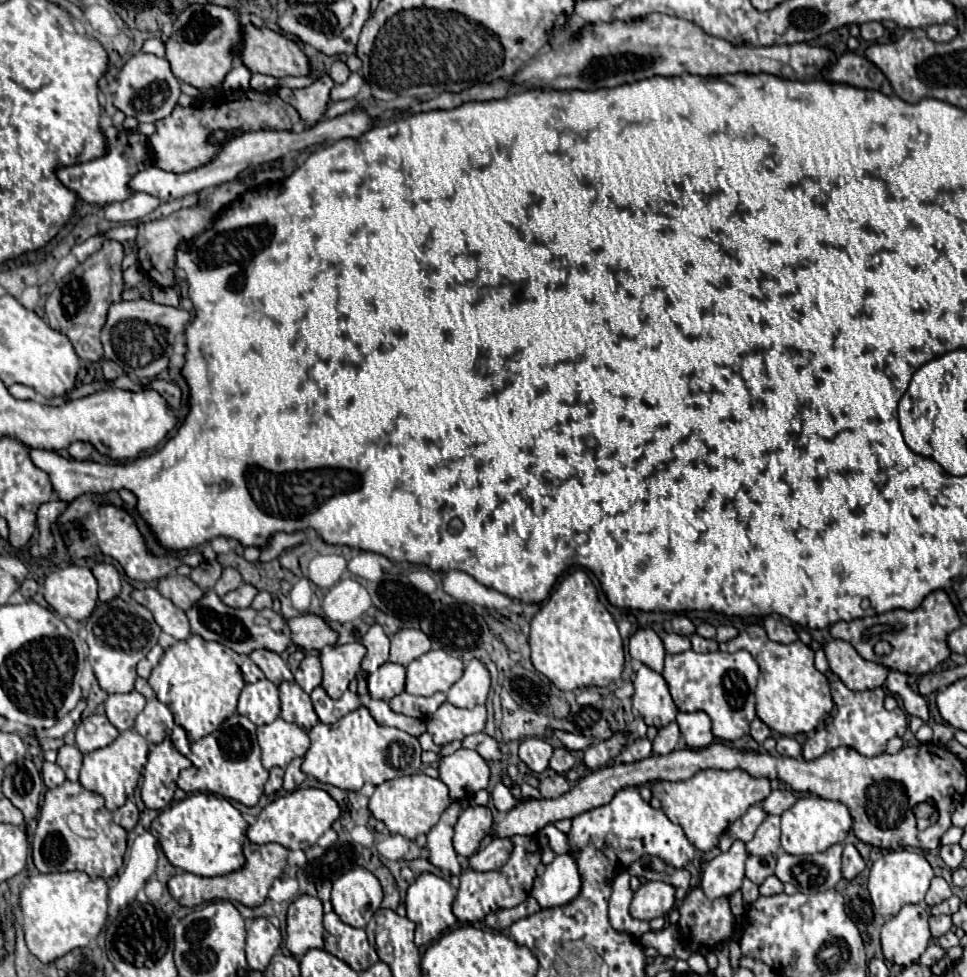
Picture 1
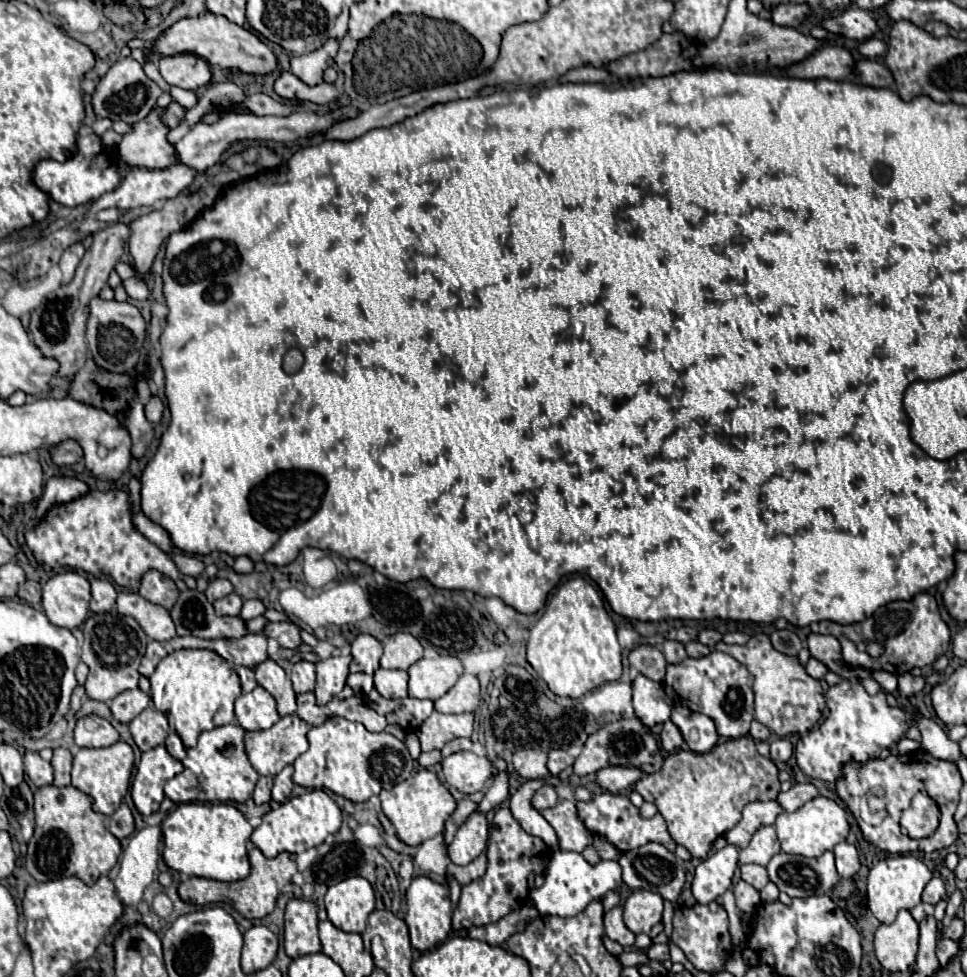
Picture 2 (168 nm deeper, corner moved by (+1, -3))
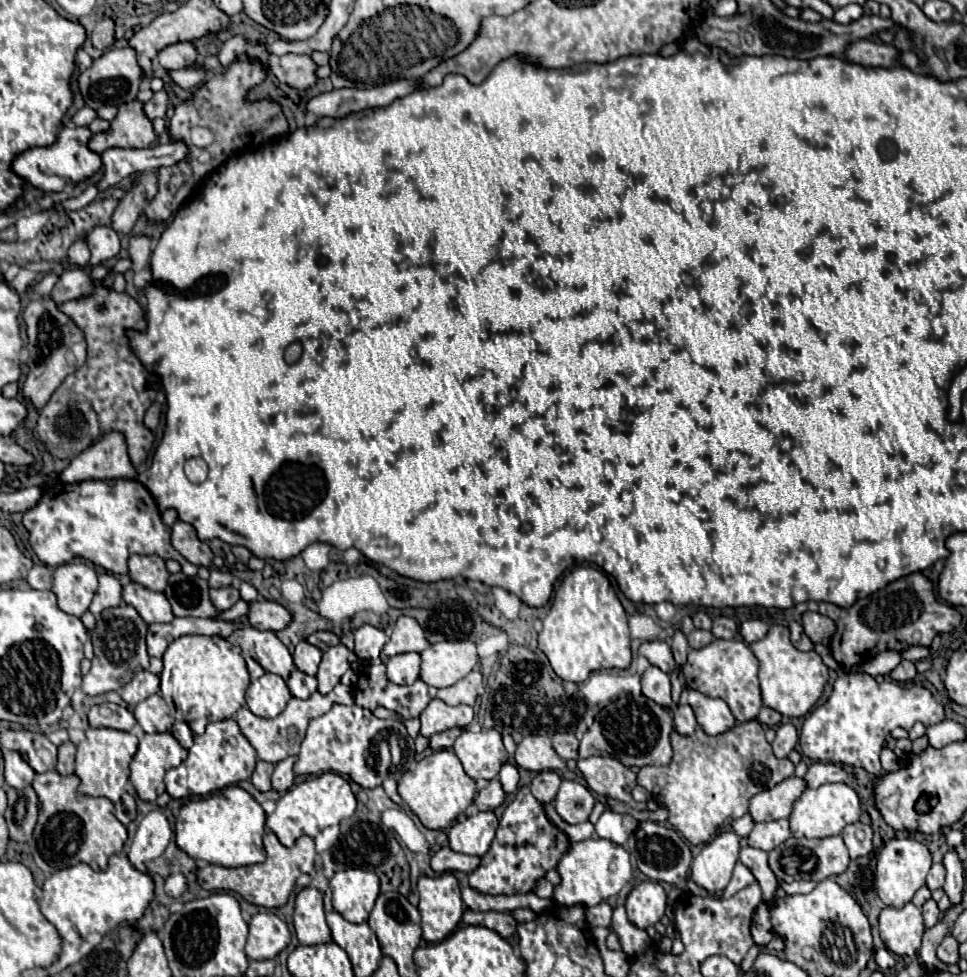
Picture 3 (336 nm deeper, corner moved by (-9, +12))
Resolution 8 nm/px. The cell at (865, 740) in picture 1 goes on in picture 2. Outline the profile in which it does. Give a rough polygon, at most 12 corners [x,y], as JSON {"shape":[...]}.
{"shape":[[848,679],[830,715],[800,737],[804,775],[842,779],[916,725],[912,711]]}

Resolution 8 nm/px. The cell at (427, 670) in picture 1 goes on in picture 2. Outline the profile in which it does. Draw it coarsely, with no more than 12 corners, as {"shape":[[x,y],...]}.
{"shape":[[456,657],[420,659],[408,695],[436,701],[462,675]]}

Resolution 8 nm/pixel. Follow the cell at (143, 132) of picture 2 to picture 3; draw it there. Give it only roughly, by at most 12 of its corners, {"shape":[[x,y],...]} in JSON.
{"shape":[[144,102],[118,106],[108,132],[88,148],[150,148],[158,140]]}

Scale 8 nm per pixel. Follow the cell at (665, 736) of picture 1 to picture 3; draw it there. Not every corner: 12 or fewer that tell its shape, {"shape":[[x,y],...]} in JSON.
{"shape":[[690,706],[674,712],[676,730],[690,736],[696,730],[696,716]]}

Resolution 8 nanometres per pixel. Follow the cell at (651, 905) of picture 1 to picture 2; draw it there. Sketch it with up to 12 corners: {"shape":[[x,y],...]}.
{"shape":[[632,891],[624,923],[634,933],[650,933],[662,921],[662,897]]}

